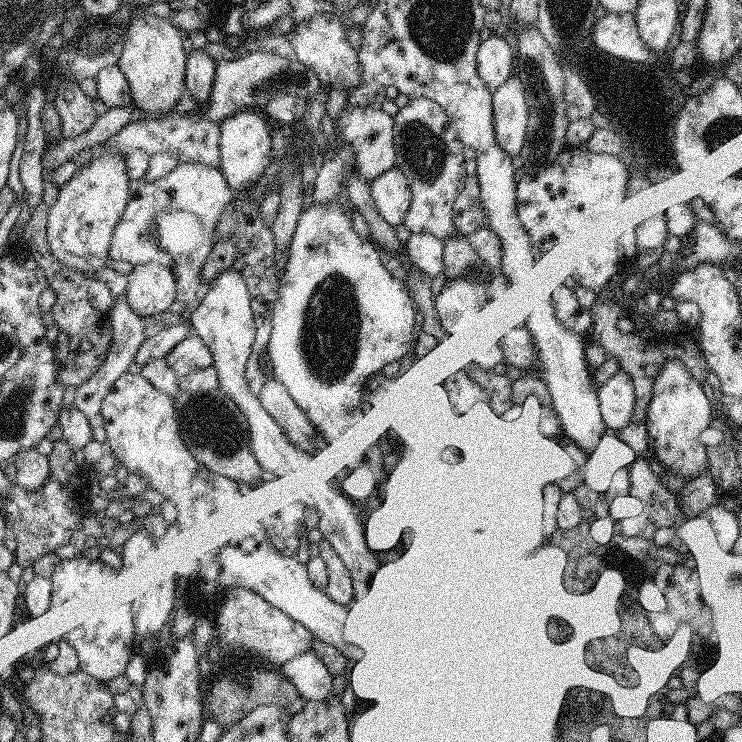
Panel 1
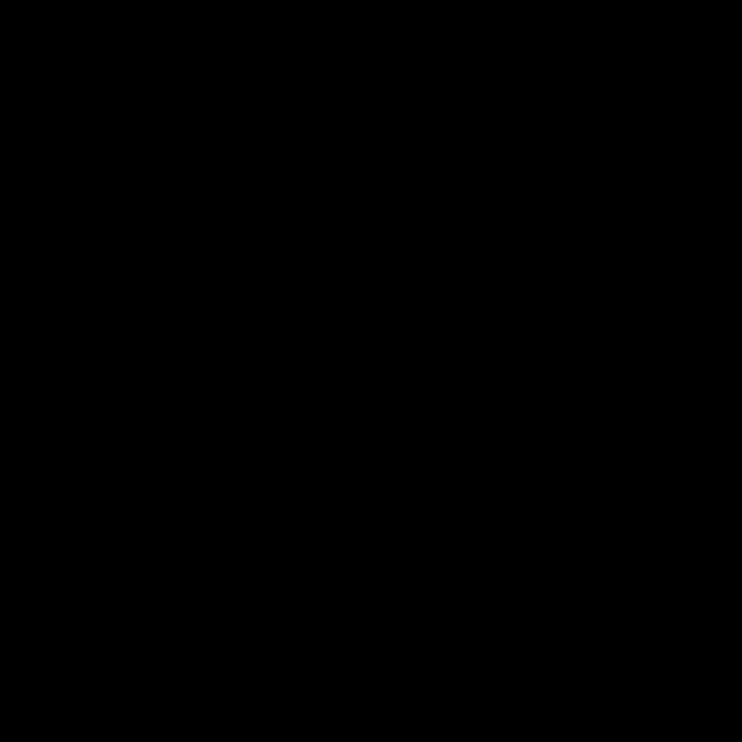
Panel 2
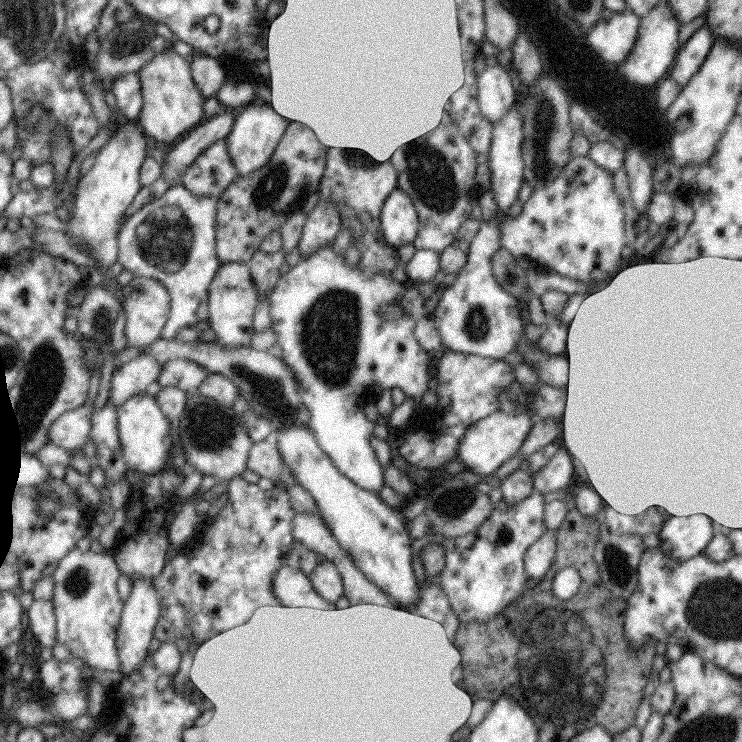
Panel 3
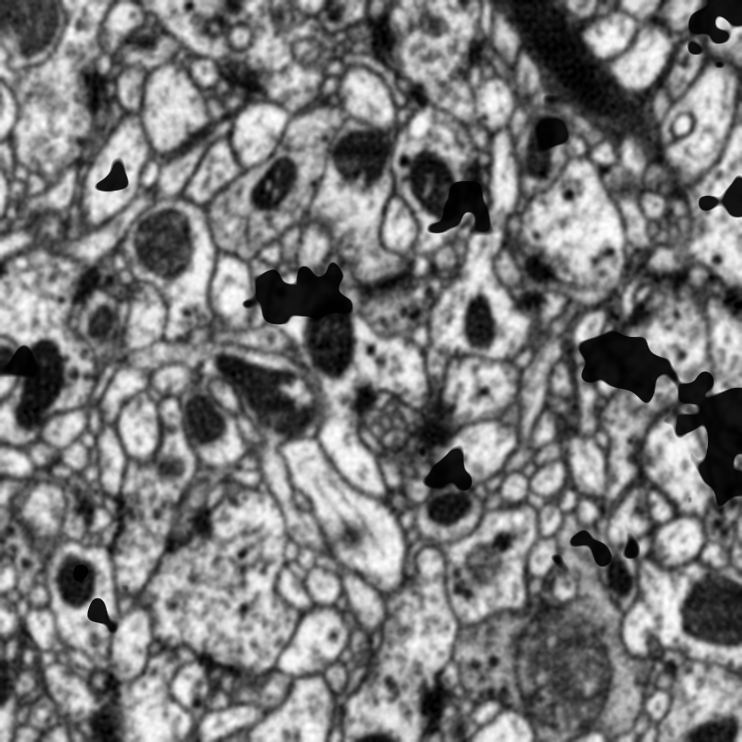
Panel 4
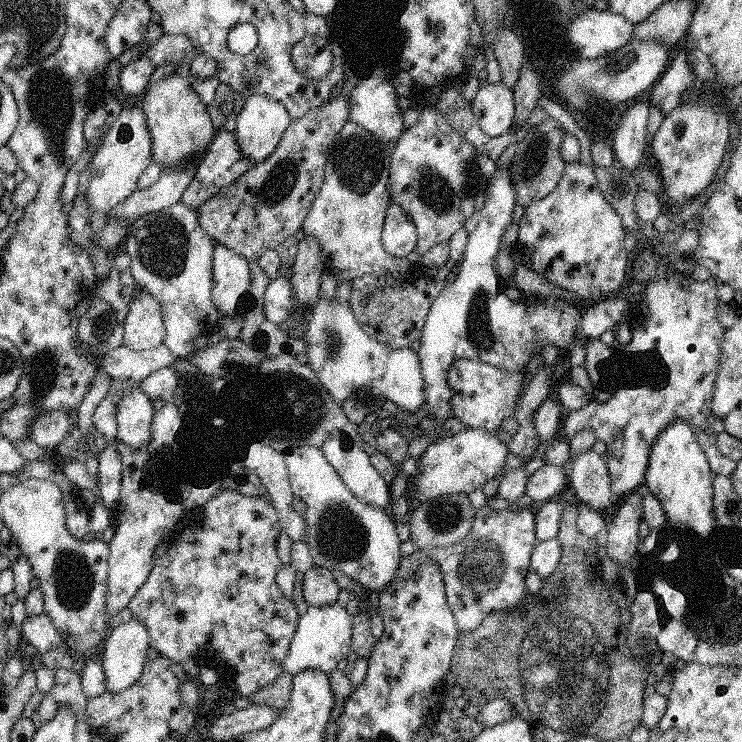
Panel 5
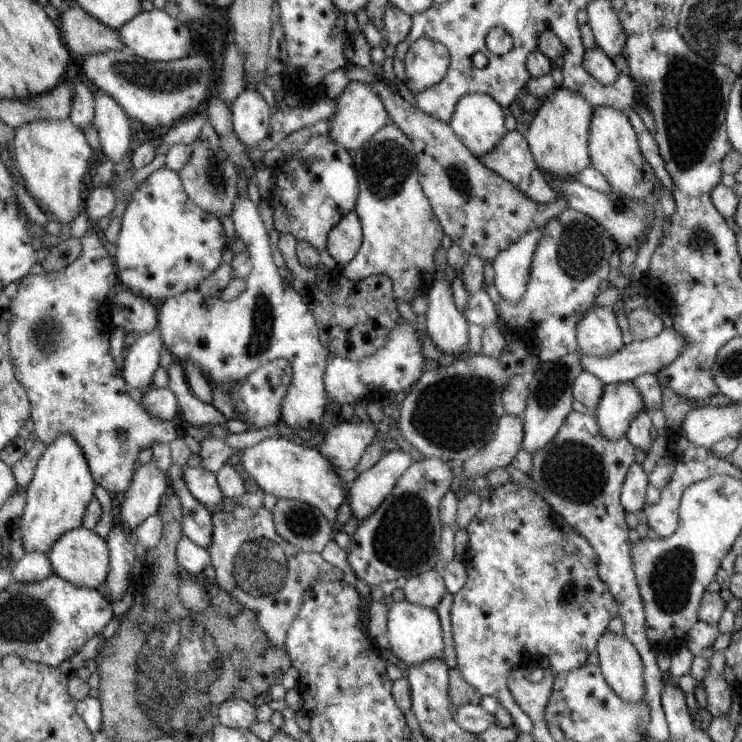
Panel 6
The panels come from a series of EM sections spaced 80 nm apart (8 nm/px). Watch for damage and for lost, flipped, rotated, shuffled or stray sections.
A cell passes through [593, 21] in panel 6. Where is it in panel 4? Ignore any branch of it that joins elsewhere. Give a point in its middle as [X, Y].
[126, 16]

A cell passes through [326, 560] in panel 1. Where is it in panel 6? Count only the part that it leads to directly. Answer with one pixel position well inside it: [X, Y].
[428, 589]

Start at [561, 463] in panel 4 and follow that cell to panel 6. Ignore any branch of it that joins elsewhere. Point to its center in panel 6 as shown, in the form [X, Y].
[203, 483]

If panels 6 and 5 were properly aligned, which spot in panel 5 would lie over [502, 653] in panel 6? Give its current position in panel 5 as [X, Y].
[239, 653]

